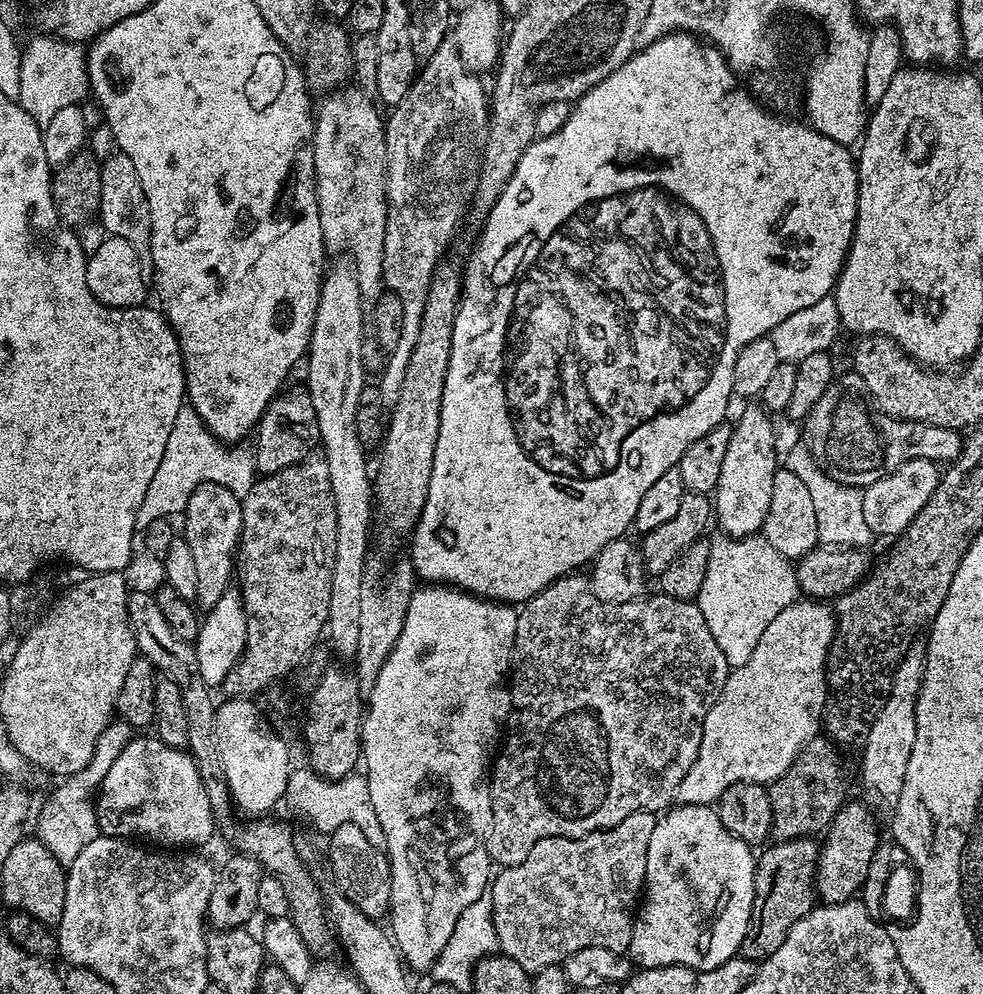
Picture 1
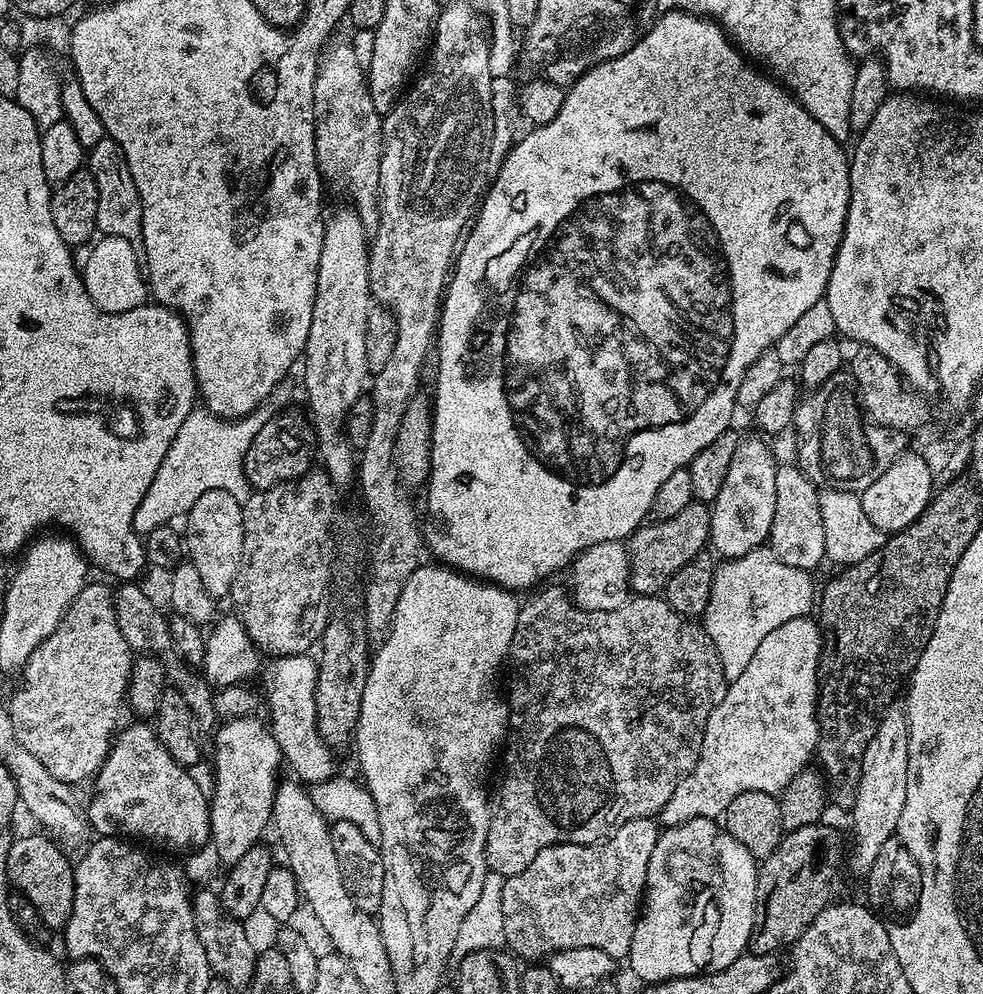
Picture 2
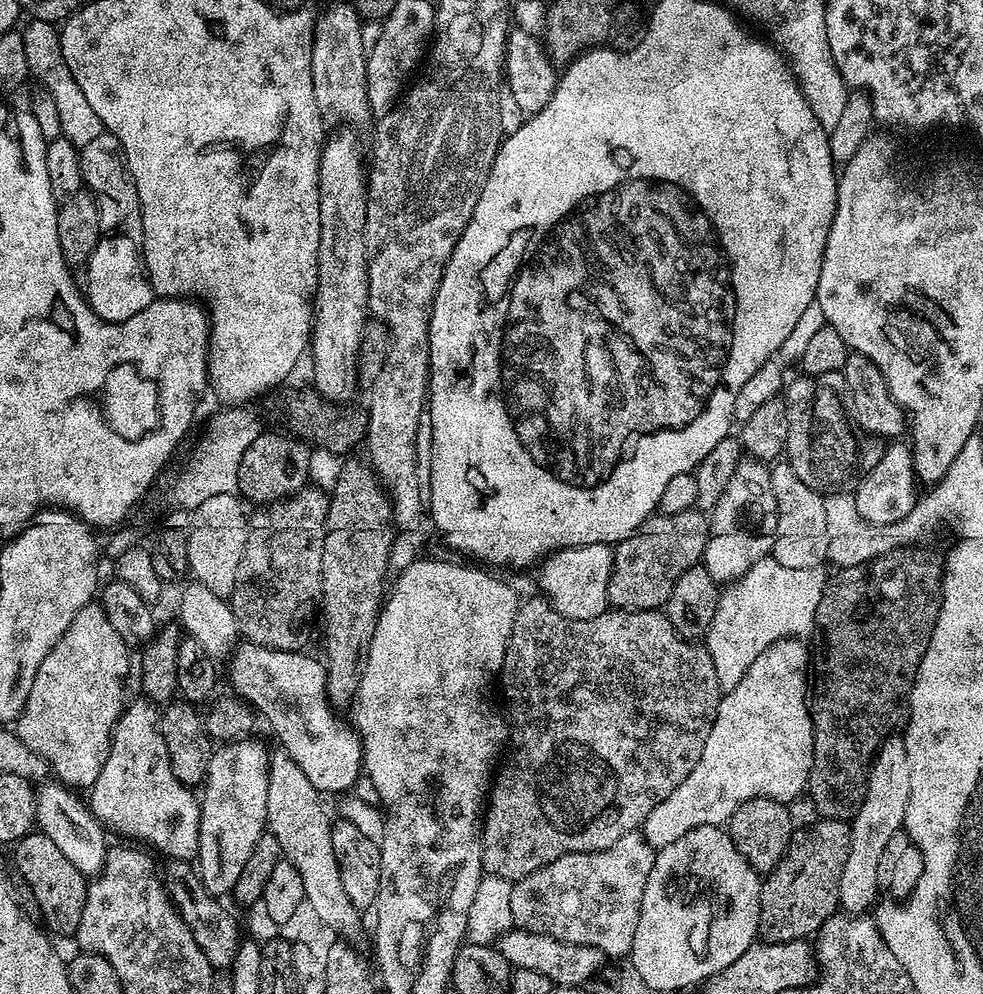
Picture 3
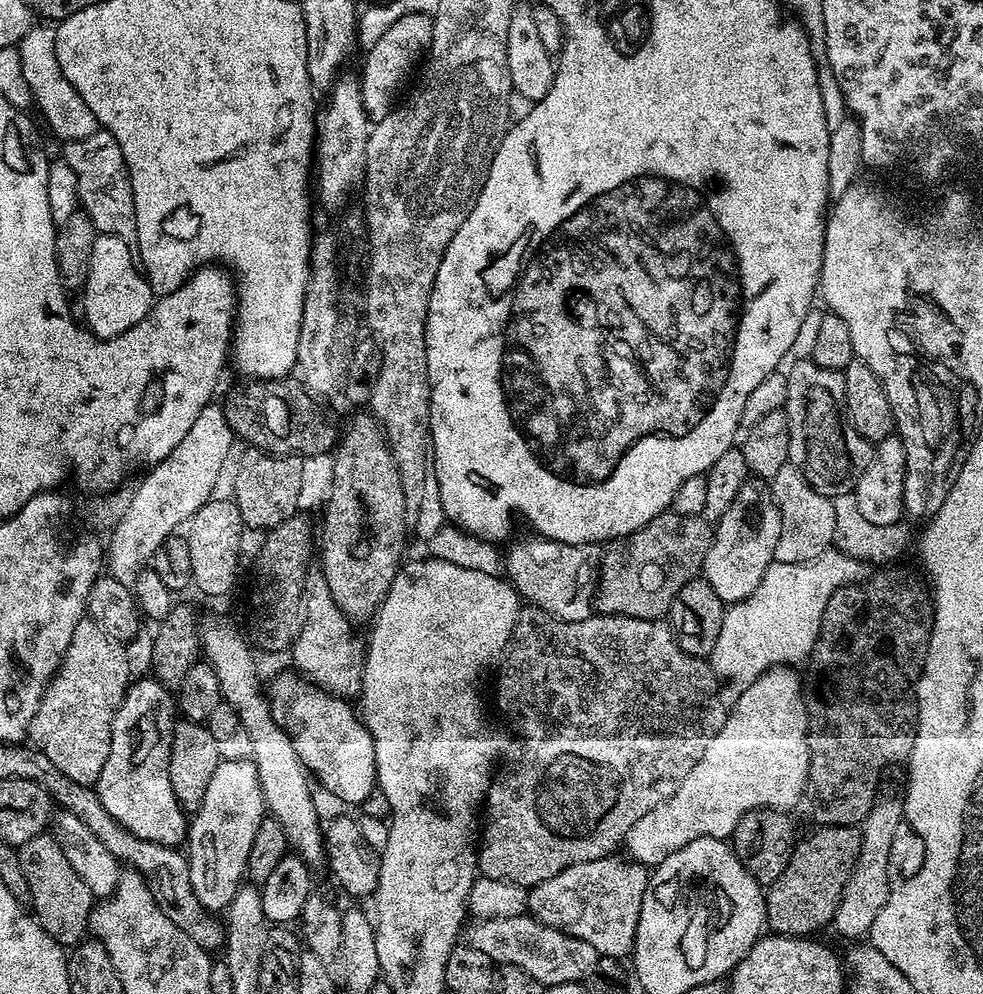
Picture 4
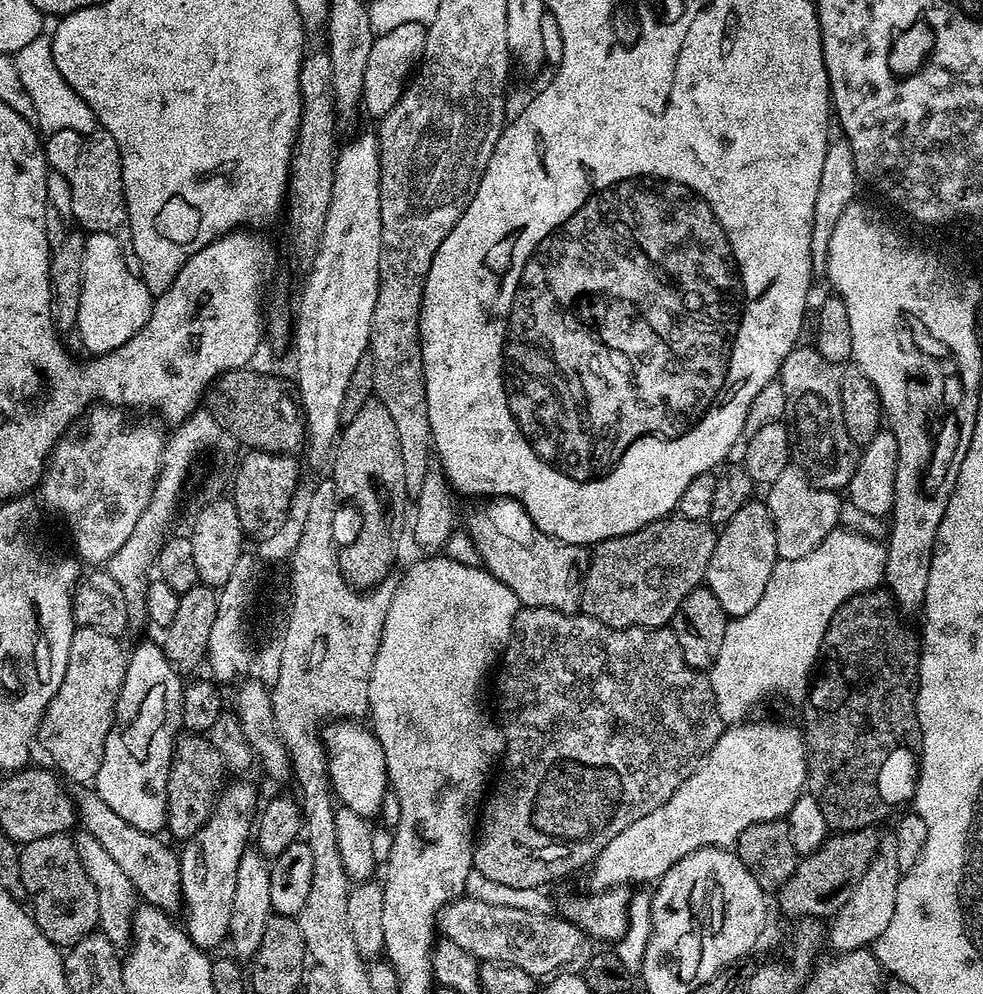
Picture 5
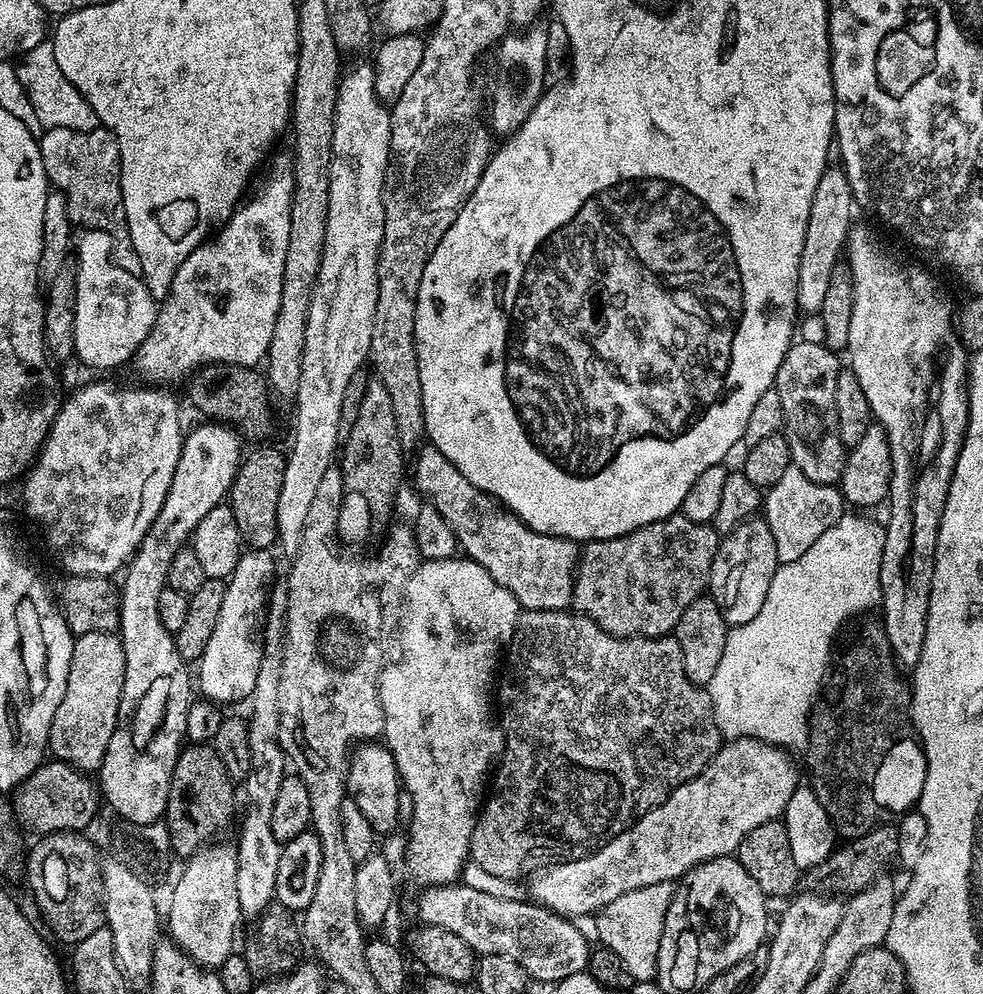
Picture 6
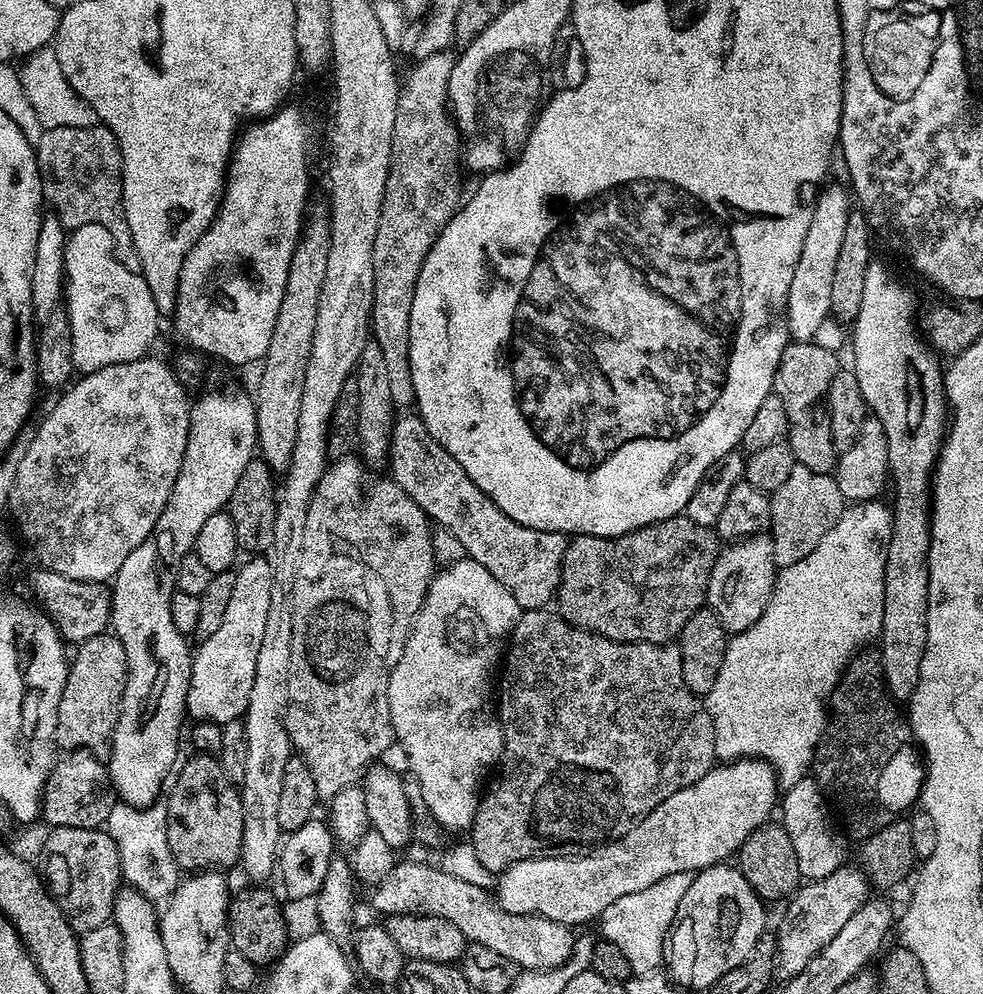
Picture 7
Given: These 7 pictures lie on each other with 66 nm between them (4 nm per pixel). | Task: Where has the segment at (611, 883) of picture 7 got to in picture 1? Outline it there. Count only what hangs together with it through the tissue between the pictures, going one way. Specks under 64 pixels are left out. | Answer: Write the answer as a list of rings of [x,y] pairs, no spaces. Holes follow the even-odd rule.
[[[800,598],[762,630],[754,654],[742,666],[731,669],[720,699],[706,714],[702,746],[694,766],[676,791],[680,804],[715,805],[721,794],[738,782],[771,785],[795,762],[797,754],[821,731],[824,703],[828,697],[828,651],[836,633],[836,614],[827,603]]]

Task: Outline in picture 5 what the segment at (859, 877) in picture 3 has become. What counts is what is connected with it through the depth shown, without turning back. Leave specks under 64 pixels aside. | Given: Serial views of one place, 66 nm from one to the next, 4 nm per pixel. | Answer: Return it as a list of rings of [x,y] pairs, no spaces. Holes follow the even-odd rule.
[[[888,834],[881,839],[878,850],[866,870],[858,886],[854,886],[854,894],[846,902],[846,906],[839,908],[835,916],[831,917],[830,927],[826,932],[827,943],[832,943],[837,953],[868,948],[875,945],[876,939],[894,918],[894,902],[898,902],[898,882],[902,869],[898,862],[898,846],[895,835]]]

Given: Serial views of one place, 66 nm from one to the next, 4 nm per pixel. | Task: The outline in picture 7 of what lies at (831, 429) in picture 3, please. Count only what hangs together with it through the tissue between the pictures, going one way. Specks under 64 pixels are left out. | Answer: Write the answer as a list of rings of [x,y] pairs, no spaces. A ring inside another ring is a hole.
[[[792,340],[782,350],[780,365],[772,383],[774,395],[782,398],[786,406],[786,443],[792,448],[795,463],[806,466],[806,470],[831,473],[838,459],[834,440],[830,438],[830,422],[825,407],[830,382],[842,368],[836,358],[838,356],[835,351],[822,350],[822,346],[811,340]]]

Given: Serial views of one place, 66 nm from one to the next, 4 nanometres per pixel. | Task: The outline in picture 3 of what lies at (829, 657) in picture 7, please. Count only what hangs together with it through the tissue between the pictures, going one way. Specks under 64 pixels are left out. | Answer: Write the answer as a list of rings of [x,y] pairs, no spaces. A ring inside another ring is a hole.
[[[771,558],[755,560],[745,572],[741,572],[738,578],[727,585],[729,588],[725,592],[723,589],[717,595],[714,618],[706,630],[708,636],[706,647],[716,667],[721,689],[730,690],[738,686],[738,682],[742,682],[754,658],[758,658],[758,654],[770,647],[774,641],[804,634],[800,632],[806,631],[808,627],[811,629],[815,625],[818,602],[826,587],[826,576],[824,580],[822,573],[820,568],[790,570],[790,566],[782,566]]]

